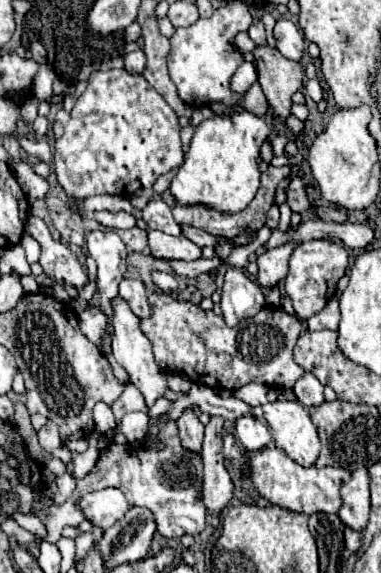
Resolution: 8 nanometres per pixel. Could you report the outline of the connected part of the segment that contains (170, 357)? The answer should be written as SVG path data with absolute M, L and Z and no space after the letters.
M154 292L148 298L152 314L140 320L140 330L150 338L156 364L162 372L180 372L190 382L214 390L238 390L250 382L274 388L292 388L304 370L292 360L292 348L302 332L302 324L282 308L276 314L268 308L238 328L228 328L222 316L202 310L198 304L182 302L166 292Z

